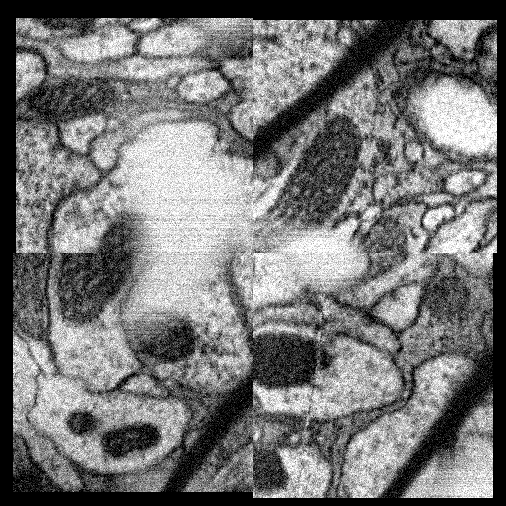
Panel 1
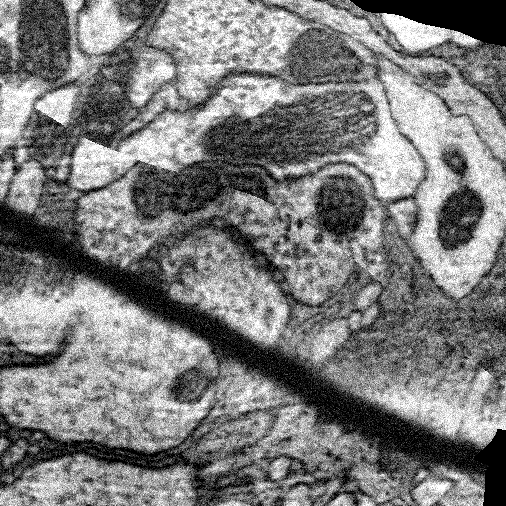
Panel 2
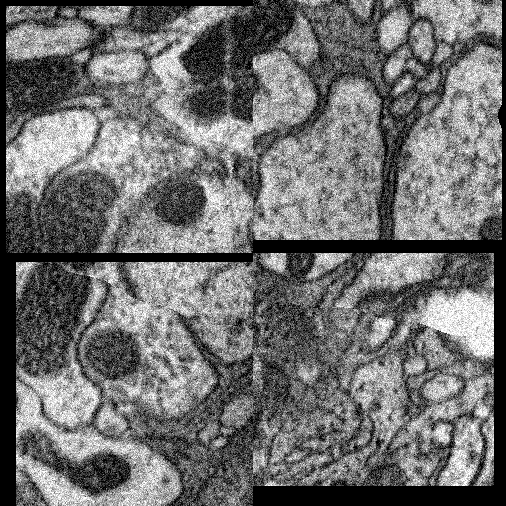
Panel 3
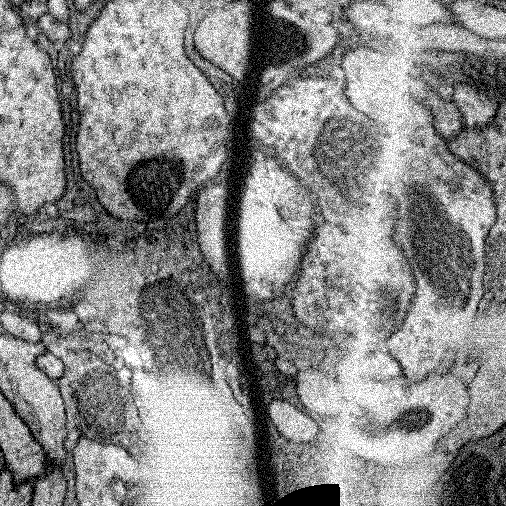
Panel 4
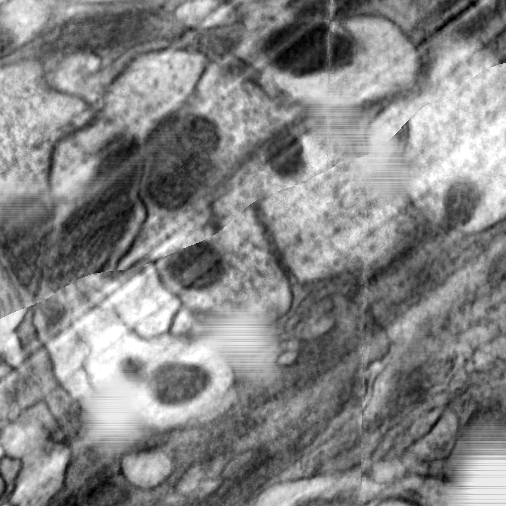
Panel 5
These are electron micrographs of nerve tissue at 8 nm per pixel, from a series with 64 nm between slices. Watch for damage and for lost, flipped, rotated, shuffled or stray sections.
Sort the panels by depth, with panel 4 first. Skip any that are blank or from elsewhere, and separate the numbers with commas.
4, 1, 5, 2, 3

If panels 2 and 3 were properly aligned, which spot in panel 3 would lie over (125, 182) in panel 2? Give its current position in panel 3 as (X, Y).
(89, 163)

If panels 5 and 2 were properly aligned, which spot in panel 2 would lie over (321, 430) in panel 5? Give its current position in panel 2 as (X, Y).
(432, 367)

